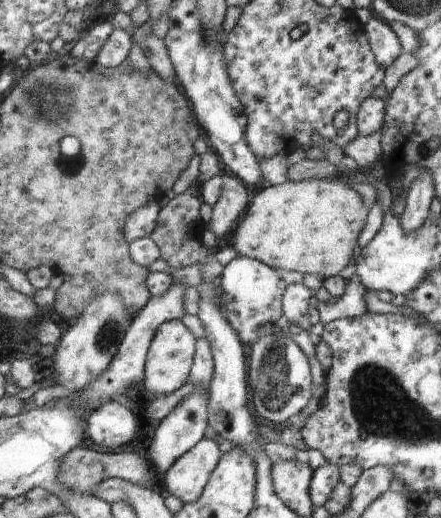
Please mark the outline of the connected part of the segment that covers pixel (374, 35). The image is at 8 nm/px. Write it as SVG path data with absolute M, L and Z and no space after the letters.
M371 16L362 29L367 36L375 61L379 65L386 68L402 53L402 45L397 34L381 18L376 19Z

